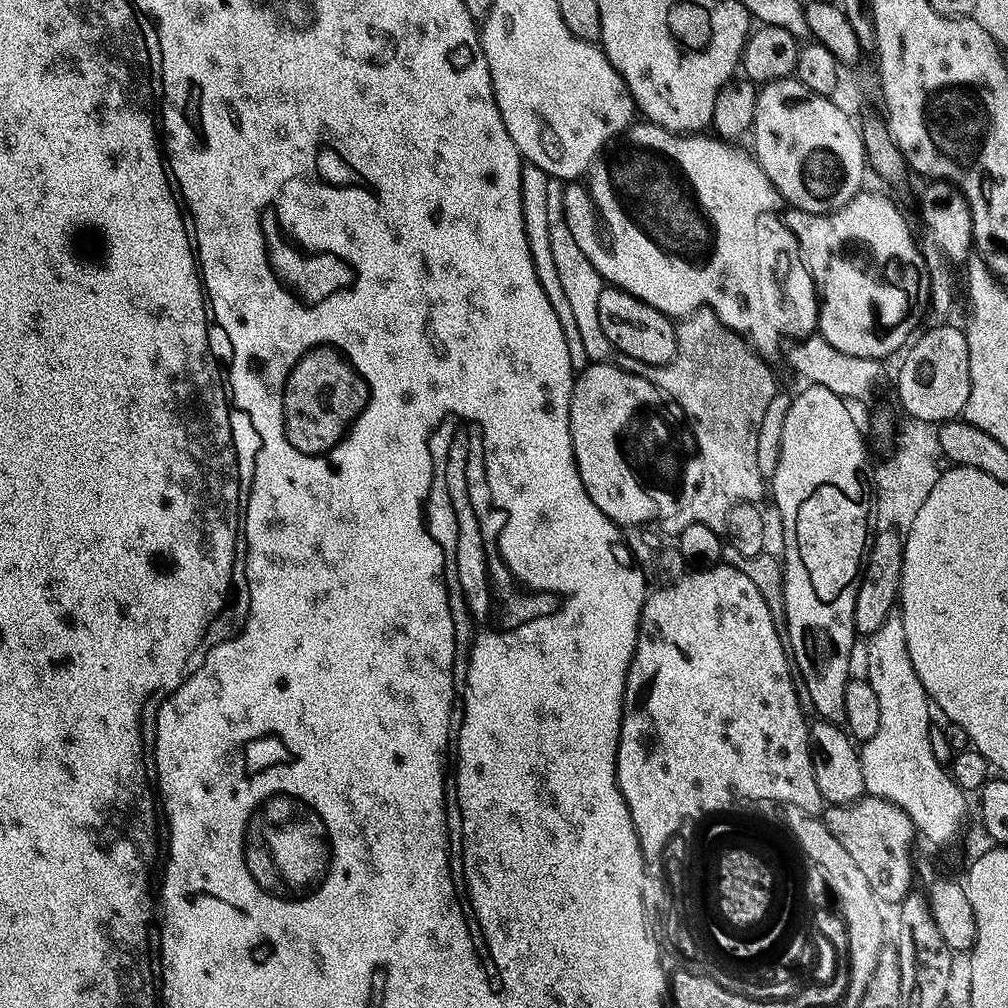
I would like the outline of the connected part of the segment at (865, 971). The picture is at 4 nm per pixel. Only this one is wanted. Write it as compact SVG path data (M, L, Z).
M838 838L822 840L822 846L808 846L803 855L806 856L809 852L812 852L812 856L820 856L820 864L828 868L828 881L832 880L832 884L827 891L831 895L836 895L836 900L840 903L839 916L848 928L846 949L848 948L848 956L852 959L852 969L846 972L848 979L846 1000L849 1000L849 1005L854 1006L862 998L866 982L870 982L870 974L874 974L880 949L885 947L884 915L887 914L889 905L881 900L874 886L866 882L866 874L862 874L858 866L854 866L854 858L850 858L850 854L842 850L842 842L838 842Z

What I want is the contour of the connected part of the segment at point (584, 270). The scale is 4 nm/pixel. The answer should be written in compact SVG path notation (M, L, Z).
M550 183L550 254L554 254L554 267L558 270L562 291L570 302L588 359L592 362L604 362L614 352L610 339L606 338L598 318L598 298L606 282L598 274L598 270L594 270L594 262L590 262L590 258L582 254L582 249L574 242L574 234L570 234L570 227L564 217L561 193L562 188L559 183Z

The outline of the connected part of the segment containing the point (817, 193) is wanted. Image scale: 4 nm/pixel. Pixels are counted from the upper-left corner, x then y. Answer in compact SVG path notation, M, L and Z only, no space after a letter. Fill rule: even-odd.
M795 78L770 81L756 93L756 109L750 129L752 144L756 147L754 159L760 163L766 178L770 178L772 185L780 192L781 201L804 212L835 212L853 200L856 193L865 187L866 161L860 128L834 101L814 94Z

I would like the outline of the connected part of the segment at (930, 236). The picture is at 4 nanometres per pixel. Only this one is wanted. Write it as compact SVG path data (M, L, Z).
M947 182L925 183L924 193L920 196L920 228L918 224L918 243L920 252L924 255L924 267L928 269L928 299L931 311L944 316L952 308L956 300L956 267L967 265L970 253L973 251L972 243L972 215L964 196L960 195L951 184Z

